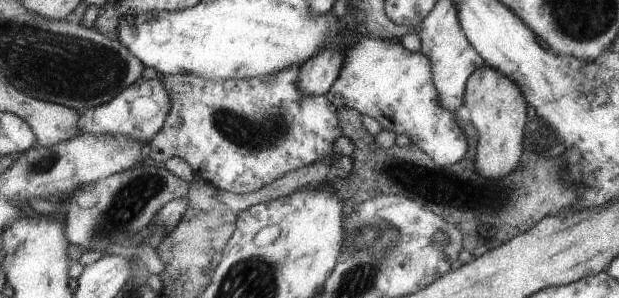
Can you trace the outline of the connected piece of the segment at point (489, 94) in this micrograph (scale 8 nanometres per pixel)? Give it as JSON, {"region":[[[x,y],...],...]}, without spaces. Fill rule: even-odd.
{"region":[[[493,66],[475,70],[466,85],[465,117],[478,131],[477,167],[485,177],[505,177],[515,171],[523,159],[523,137],[530,103],[523,90],[504,73]]]}

